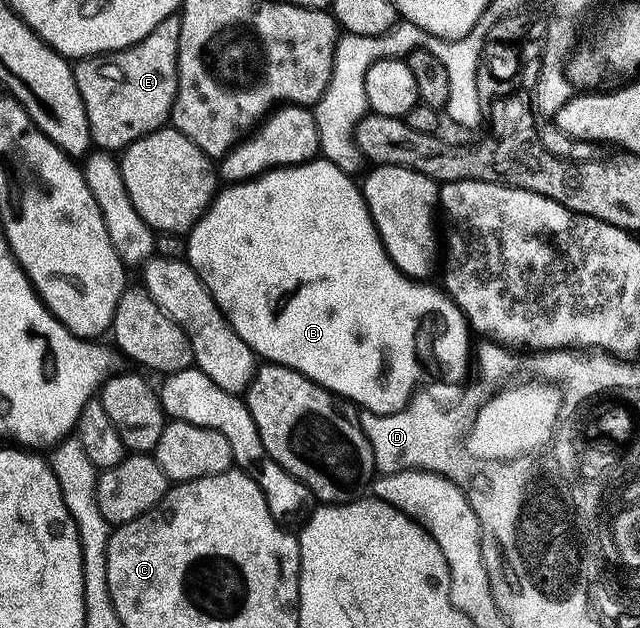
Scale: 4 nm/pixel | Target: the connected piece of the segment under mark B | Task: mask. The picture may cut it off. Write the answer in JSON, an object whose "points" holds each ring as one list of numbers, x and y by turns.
{"points":[[312,159,302,165,270,168,252,180,228,184,223,187,227,189,220,188,216,192,211,204,207,206,207,212,186,234,185,260,193,267,193,271,197,271,197,275,205,283,209,295,213,295,217,307,223,312,233,331,237,331,241,340,264,362,296,369,298,373,304,373,309,380,316,381,336,397,354,403,360,410,374,413,377,409,393,409,399,413,407,408,413,397,411,392,417,389,417,383,411,379,411,369,420,369,416,365,411,365,411,349,399,349,399,345,411,345,411,341,432,341,437,343,435,353,439,353,442,345,447,345,447,353,451,353,455,346,470,346,472,334,469,332,467,318,446,292,438,288,435,290,431,283,420,283,418,280,410,279,387,256,387,250,384,249,371,220,362,188,355,180,352,174,341,171,332,161]]}

